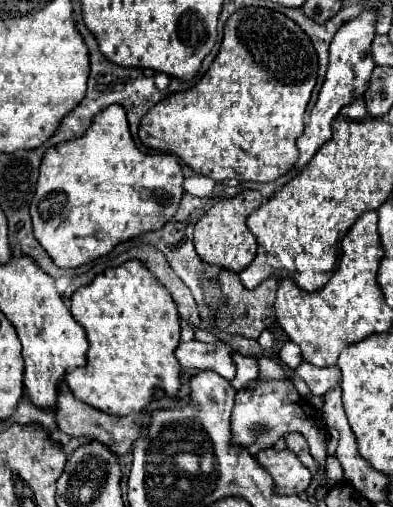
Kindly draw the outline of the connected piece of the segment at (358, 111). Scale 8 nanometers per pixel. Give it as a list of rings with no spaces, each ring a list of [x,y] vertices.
[[[355,99],[351,101],[349,105],[343,107],[343,111],[339,113],[341,117],[347,117],[347,119],[355,119],[355,121],[361,121],[367,117],[367,109],[365,109],[365,101],[363,99]]]

